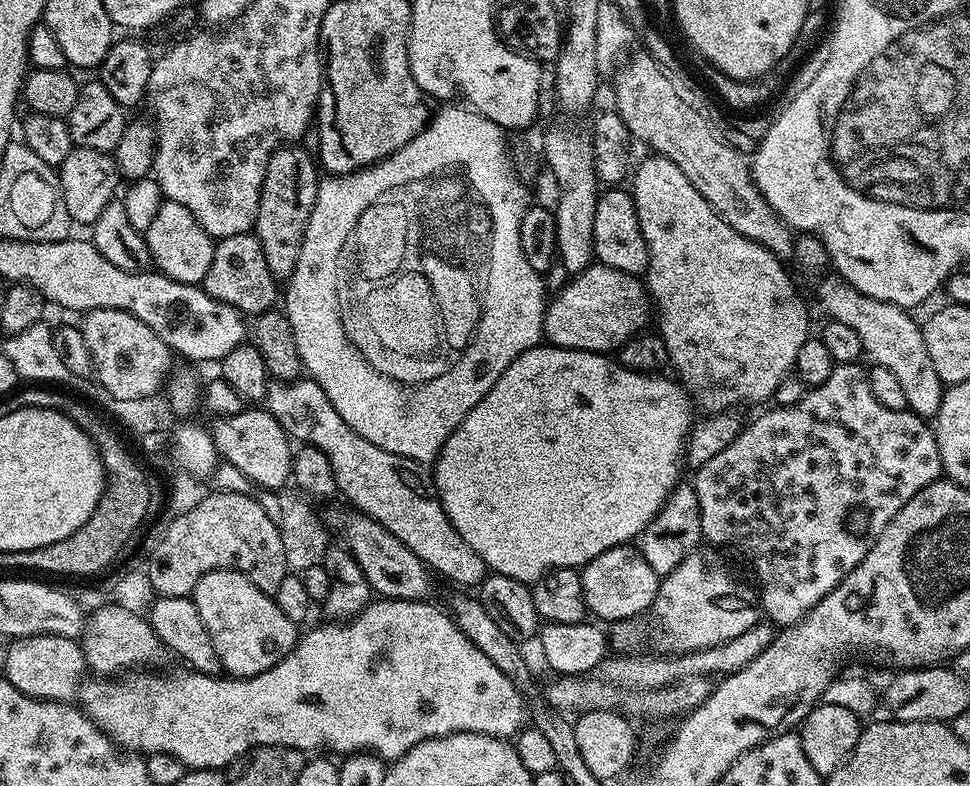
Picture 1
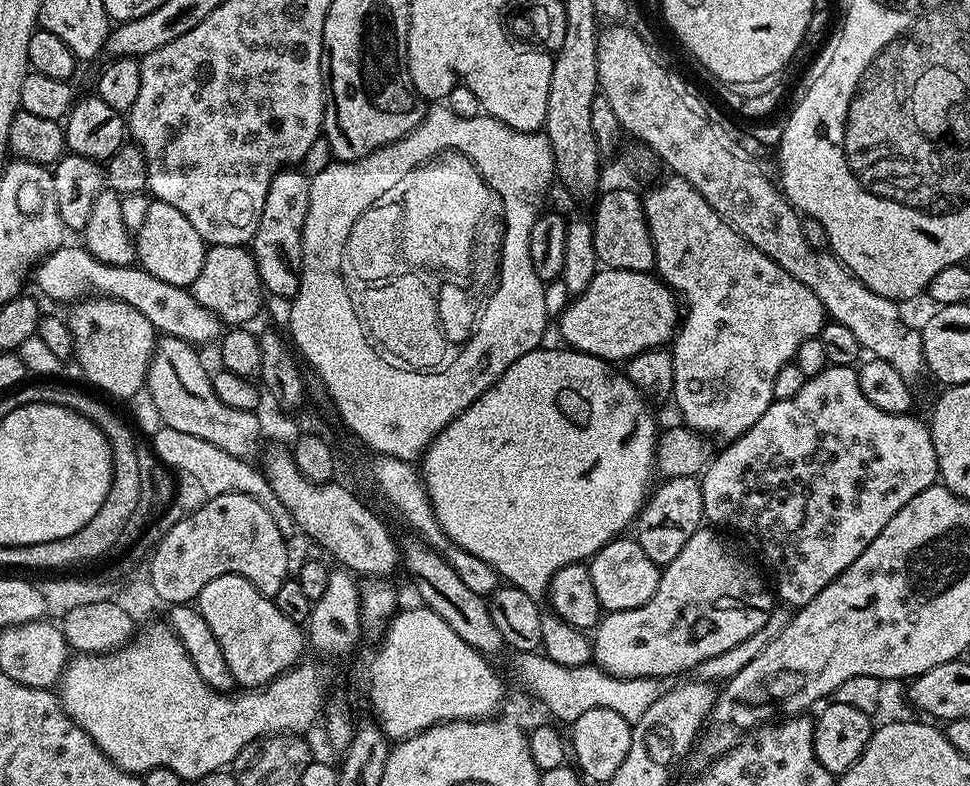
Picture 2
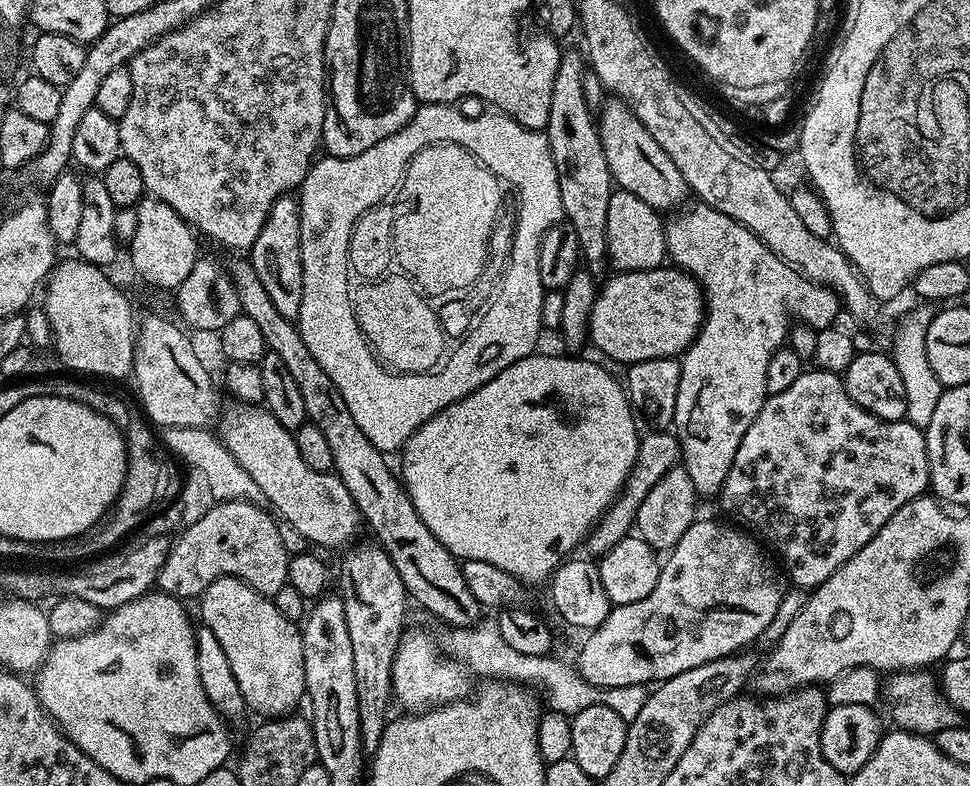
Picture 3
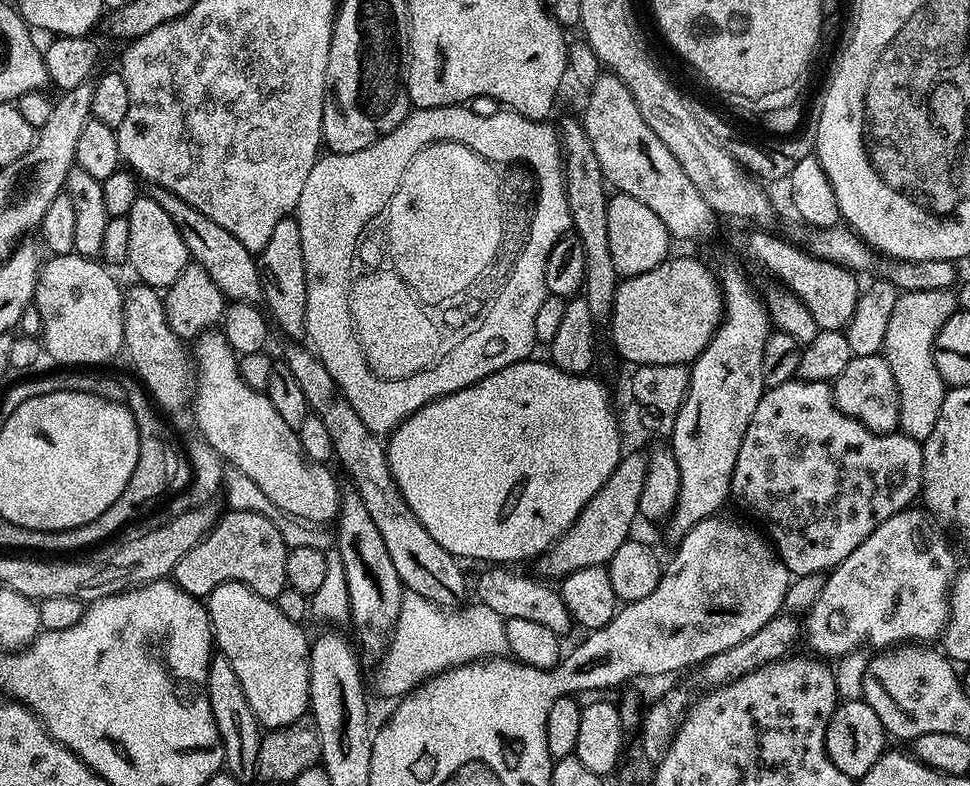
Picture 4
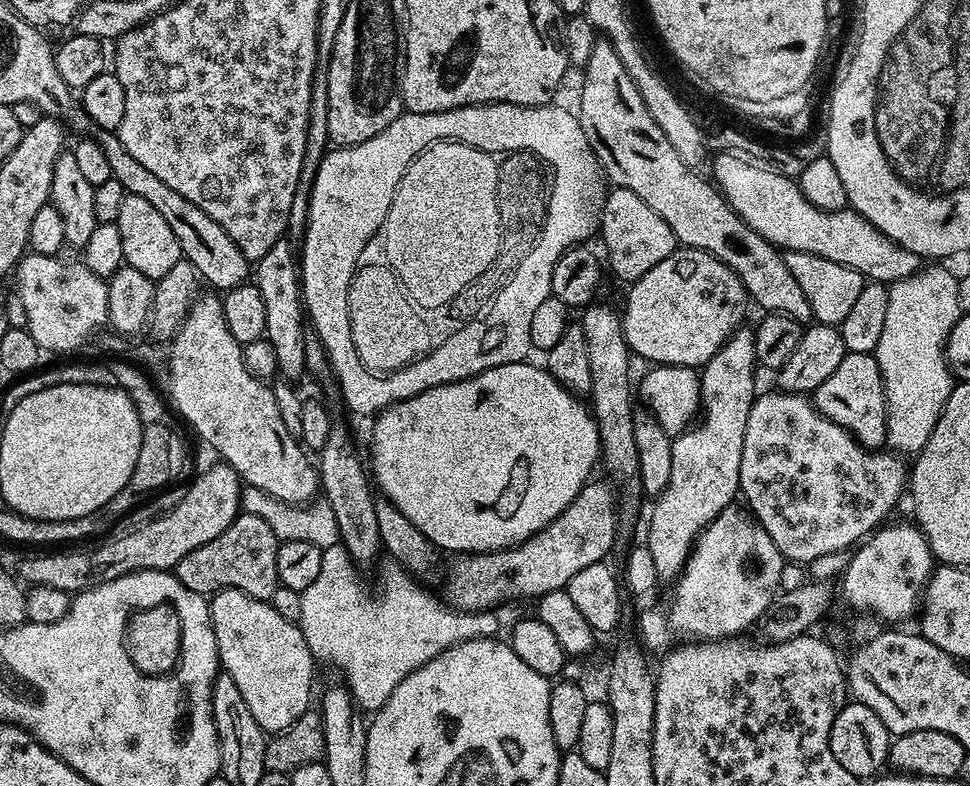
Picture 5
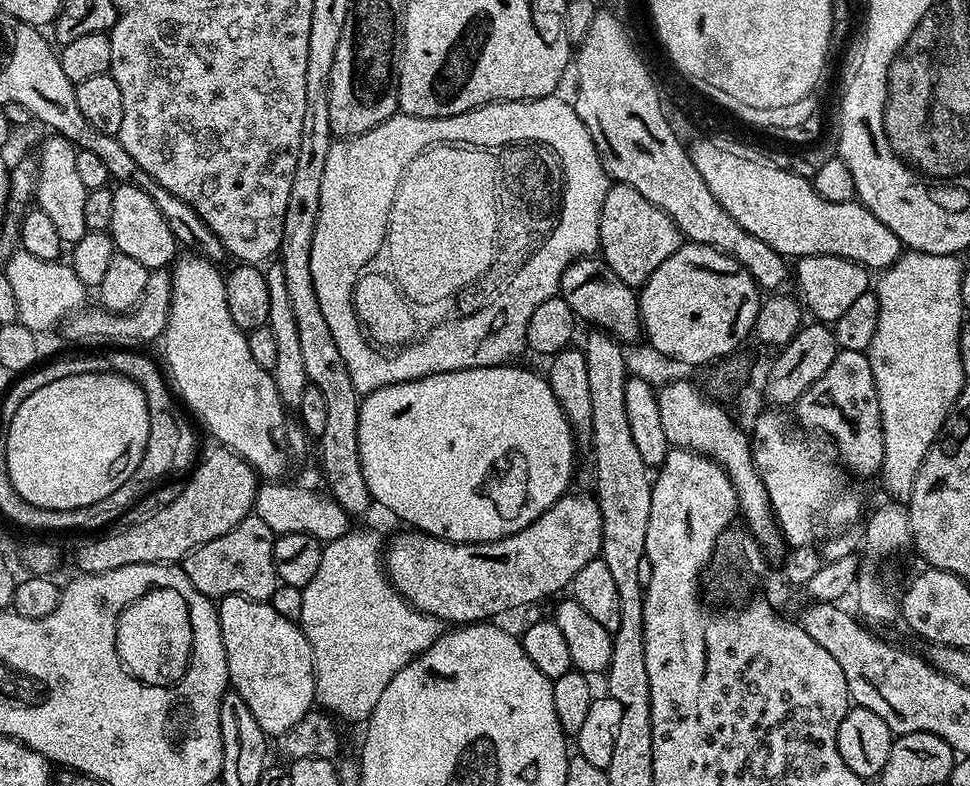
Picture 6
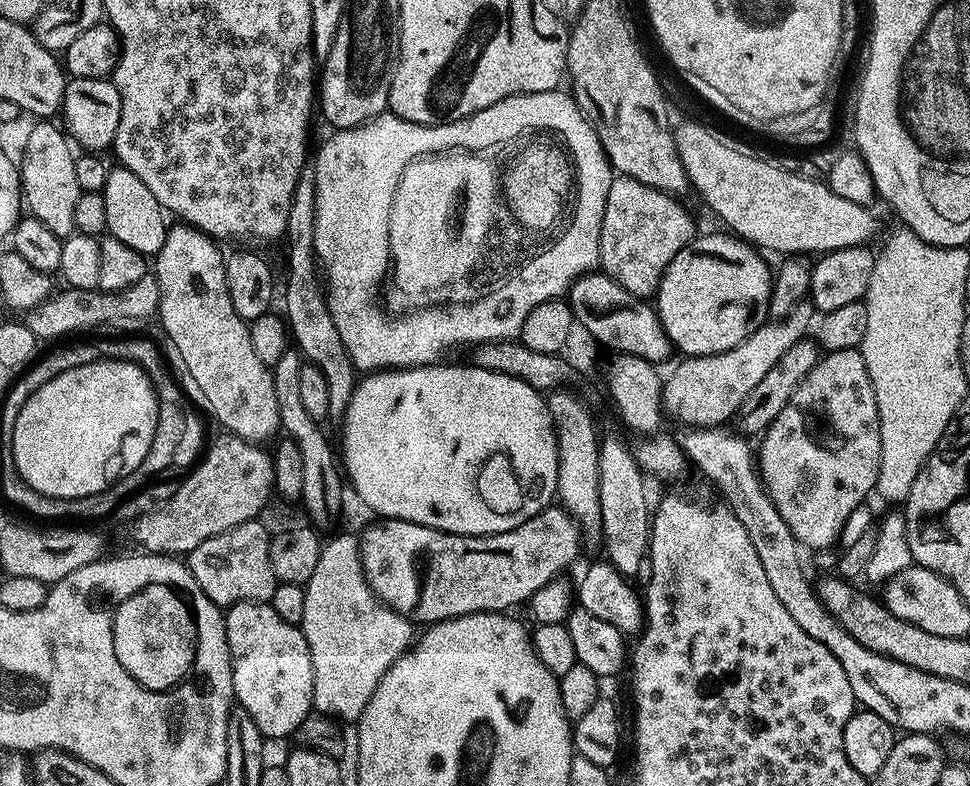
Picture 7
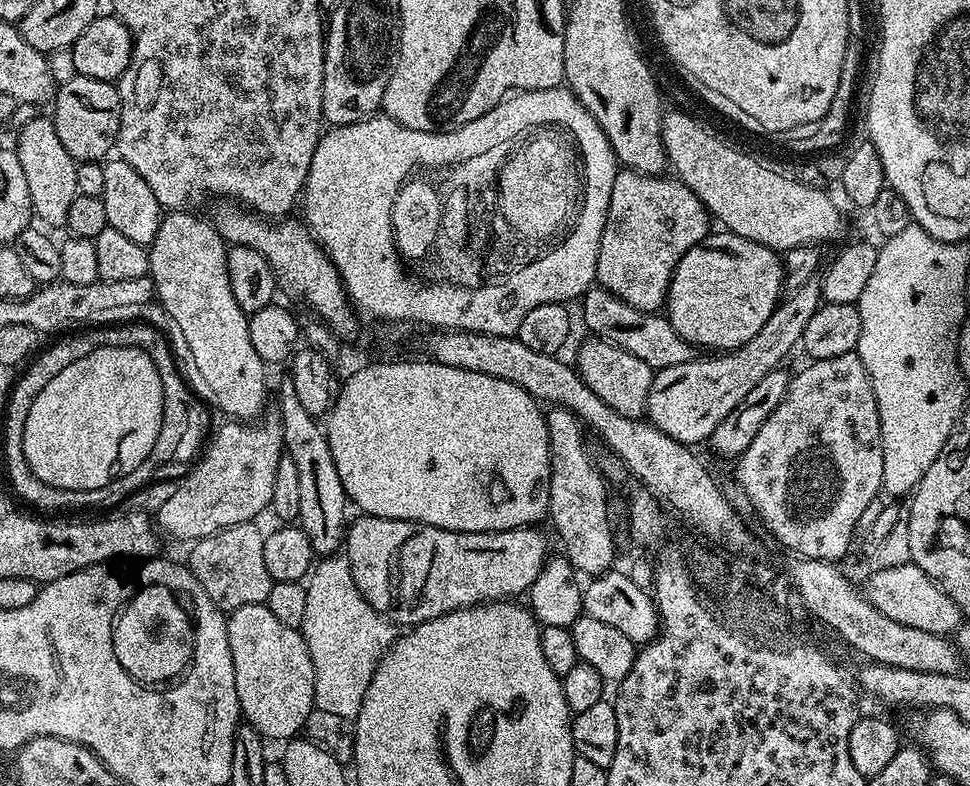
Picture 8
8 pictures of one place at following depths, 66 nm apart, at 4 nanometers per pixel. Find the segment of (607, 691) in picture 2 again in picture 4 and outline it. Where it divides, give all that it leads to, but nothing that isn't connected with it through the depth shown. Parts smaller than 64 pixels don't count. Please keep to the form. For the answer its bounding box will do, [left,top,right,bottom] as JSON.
[377,591,507,698]

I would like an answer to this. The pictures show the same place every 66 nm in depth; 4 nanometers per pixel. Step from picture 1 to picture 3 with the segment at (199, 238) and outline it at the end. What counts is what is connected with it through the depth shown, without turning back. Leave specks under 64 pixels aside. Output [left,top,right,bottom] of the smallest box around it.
[130,194,198,290]

